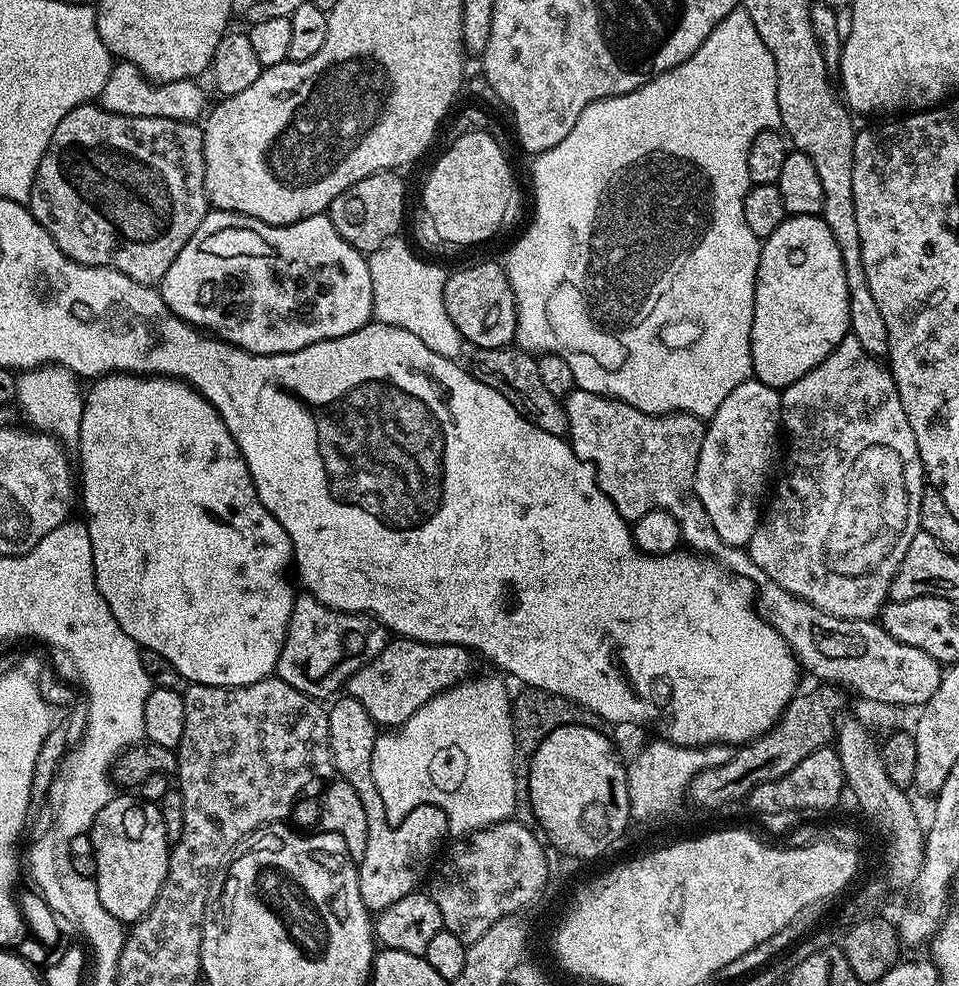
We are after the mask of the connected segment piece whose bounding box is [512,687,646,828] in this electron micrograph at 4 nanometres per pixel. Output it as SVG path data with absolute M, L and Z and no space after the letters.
M525 687L520 691L524 692L515 693L512 701L512 725L514 726L514 742L516 743L516 810L514 818L522 826L532 828L536 824L536 819L530 806L530 790L528 789L530 762L532 755L538 750L538 746L554 730L571 724L598 730L611 740L617 752L628 762L638 758L638 754L642 754L646 737L644 737L645 729L641 725L634 722L618 722L615 724L590 710L586 710L586 706L582 706L562 694L550 694L541 688L530 687Z

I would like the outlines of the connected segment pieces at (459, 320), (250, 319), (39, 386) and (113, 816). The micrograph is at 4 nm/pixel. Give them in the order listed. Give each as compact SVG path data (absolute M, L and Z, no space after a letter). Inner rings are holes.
M472 264L469 268L460 268L457 272L449 271L444 281L444 297L446 298L446 314L450 314L450 322L458 326L465 341L473 349L507 348L516 338L516 299L514 290L508 281L503 267L496 264Z
M209 211L198 226L198 230L190 238L190 242L186 242L186 246L182 246L182 250L178 250L178 258L174 258L174 262L170 262L170 270L166 270L164 279L158 285L158 291L160 297L166 302L166 306L170 306L173 314L185 320L187 324L207 330L228 344L233 344L235 348L253 352L256 356L272 356L275 352L302 350L314 342L333 340L339 336L354 334L354 330L366 326L373 319L374 286L370 278L368 256L354 246L350 246L350 242L346 242L346 238L342 238L338 234L334 222L327 214L311 216L293 224L267 224L237 212Z
M46 364L42 368L21 371L16 377L18 408L28 415L27 423L33 429L56 437L65 449L80 447L82 430L82 410L84 409L85 389L80 389L81 381L68 368L58 364ZM32 423L32 424L31 424Z
M138 794L113 795L112 800L106 802L102 810L98 810L90 835L94 842L94 854L98 858L98 870L94 877L98 898L102 898L102 906L106 906L106 910L110 910L110 914L114 914L114 918L118 918L121 924L131 926L146 915L150 906L154 906L154 898L158 898L158 890L162 890L166 882L170 845L159 803L144 800Z

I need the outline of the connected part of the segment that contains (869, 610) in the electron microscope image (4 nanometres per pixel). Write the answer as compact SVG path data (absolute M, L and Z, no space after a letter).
M851 334L846 335L821 364L810 370L810 374L798 378L798 382L786 386L780 392L780 419L786 433L786 459L782 464L780 485L778 480L775 485L776 493L774 488L763 509L754 538L750 538L746 546L748 556L755 564L762 566L762 570L766 570L766 574L770 574L770 578L774 578L778 586L782 586L782 590L790 590L790 594L814 605L818 610L847 620L876 620L889 599L888 591L892 579L898 566L902 566L902 558L906 558L906 550L910 550L910 542L914 542L914 534L921 531L920 507L926 487L922 458L918 454L918 442L914 438L914 430L910 430L910 418L906 418L906 410L902 410L902 398L898 398L892 373L877 357L868 353L866 346L862 346L858 338Z

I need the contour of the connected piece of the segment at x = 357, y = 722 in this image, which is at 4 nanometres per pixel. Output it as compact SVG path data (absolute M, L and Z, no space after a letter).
M341 695L333 699L331 704L327 714L328 748L332 752L332 766L339 779L354 786L354 791L366 810L366 854L362 854L358 862L358 890L362 894L365 908L369 913L375 914L386 910L386 906L391 906L393 902L398 902L398 898L406 898L406 894L417 891L423 885L420 883L423 882L424 875L430 872L438 853L445 847L444 839L449 839L448 819L438 805L423 804L414 809L398 826L389 824L382 797L378 794L378 786L374 786L372 773L378 726L372 721L370 714L366 714L362 702L352 696Z

